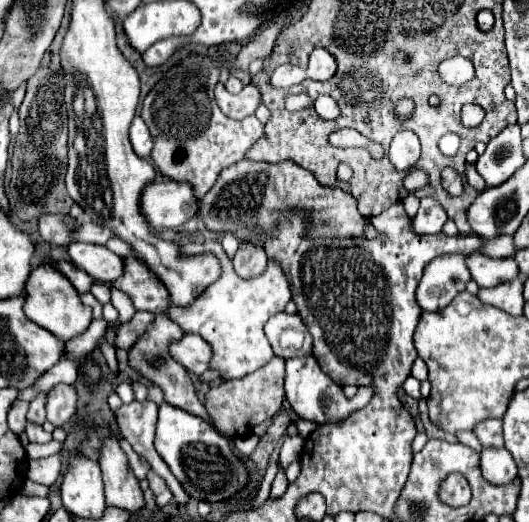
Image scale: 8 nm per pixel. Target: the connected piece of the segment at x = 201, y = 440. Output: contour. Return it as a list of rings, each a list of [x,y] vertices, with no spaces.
[[[169,404],[159,406],[155,448],[171,468],[173,476],[181,482],[189,498],[197,502],[223,502],[247,488],[249,472],[245,464],[233,454],[229,440],[219,434],[207,420],[181,408],[173,408]]]

